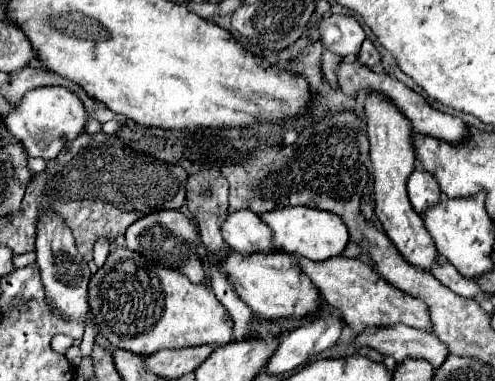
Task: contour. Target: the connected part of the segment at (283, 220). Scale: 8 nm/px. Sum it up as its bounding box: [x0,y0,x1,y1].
[261,206,349,260]

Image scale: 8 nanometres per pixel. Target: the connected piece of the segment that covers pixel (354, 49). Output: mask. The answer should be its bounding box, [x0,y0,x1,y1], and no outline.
[319,14,367,58]

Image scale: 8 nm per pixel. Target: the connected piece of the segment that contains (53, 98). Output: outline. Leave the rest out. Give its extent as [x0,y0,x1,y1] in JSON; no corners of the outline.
[5,86,87,160]

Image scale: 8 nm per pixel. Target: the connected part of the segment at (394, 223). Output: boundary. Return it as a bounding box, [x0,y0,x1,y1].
[365,94,439,270]

